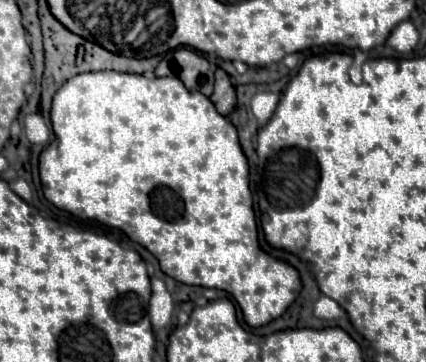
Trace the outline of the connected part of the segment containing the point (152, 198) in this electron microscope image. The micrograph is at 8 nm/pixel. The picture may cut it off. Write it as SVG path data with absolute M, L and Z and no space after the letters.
M96 71L96 73L80 73L72 79L68 79L54 95L52 101L52 129L54 129L54 141L42 151L40 155L40 181L44 197L54 203L58 209L68 211L80 219L96 219L104 225L116 227L124 231L132 241L144 245L158 261L160 269L174 277L176 281L182 281L186 285L200 285L200 287L216 287L228 291L236 303L240 305L244 313L244 321L250 327L260 327L270 323L272 319L280 317L298 297L302 289L300 273L288 265L282 259L276 259L268 255L264 249L260 249L258 243L258 227L254 217L254 201L250 193L250 179L248 179L248 159L242 153L238 131L236 127L216 111L214 103L202 95L200 91L190 91L184 87L184 83L178 77L154 77L146 79L144 75L136 73L118 73L118 71Z

